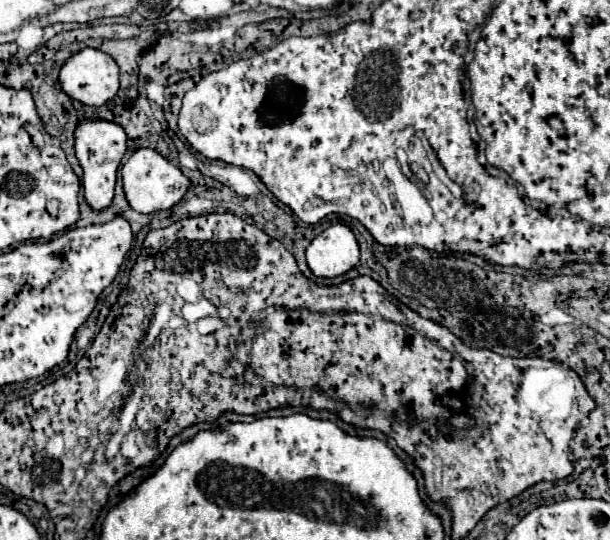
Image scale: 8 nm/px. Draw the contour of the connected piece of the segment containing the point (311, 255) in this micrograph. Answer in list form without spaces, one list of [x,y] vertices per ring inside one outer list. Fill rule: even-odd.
[[[331,225],[307,247],[307,265],[315,277],[339,277],[359,265],[359,243],[347,225]]]

